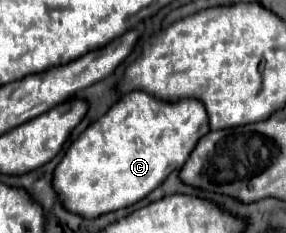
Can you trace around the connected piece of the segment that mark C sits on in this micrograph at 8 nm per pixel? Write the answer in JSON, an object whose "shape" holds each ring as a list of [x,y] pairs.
{"shape":[[[139,89],[121,95],[121,99],[95,123],[91,123],[65,151],[63,161],[57,165],[53,175],[53,187],[63,199],[69,211],[85,217],[99,217],[121,207],[129,207],[135,201],[149,195],[159,187],[173,171],[179,171],[187,161],[189,153],[197,141],[207,135],[209,117],[203,101],[199,99],[179,99],[179,101],[157,101],[153,95]]]}

